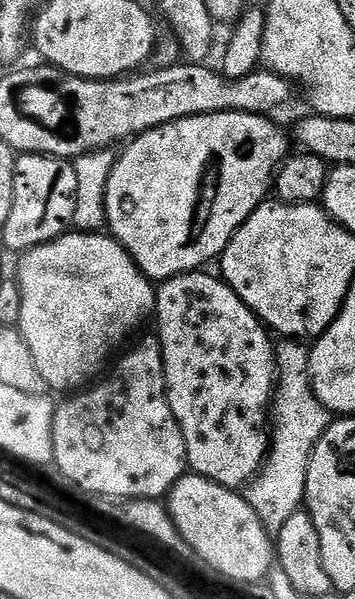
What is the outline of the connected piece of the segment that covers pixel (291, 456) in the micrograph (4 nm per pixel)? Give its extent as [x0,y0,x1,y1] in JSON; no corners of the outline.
[245,340,332,532]

